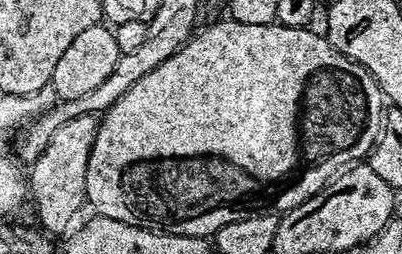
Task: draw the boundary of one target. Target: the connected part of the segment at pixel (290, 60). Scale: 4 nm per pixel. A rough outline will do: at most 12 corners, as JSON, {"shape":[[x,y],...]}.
{"shape":[[223,18],[101,117],[86,198],[169,236],[365,161],[378,83]]}

